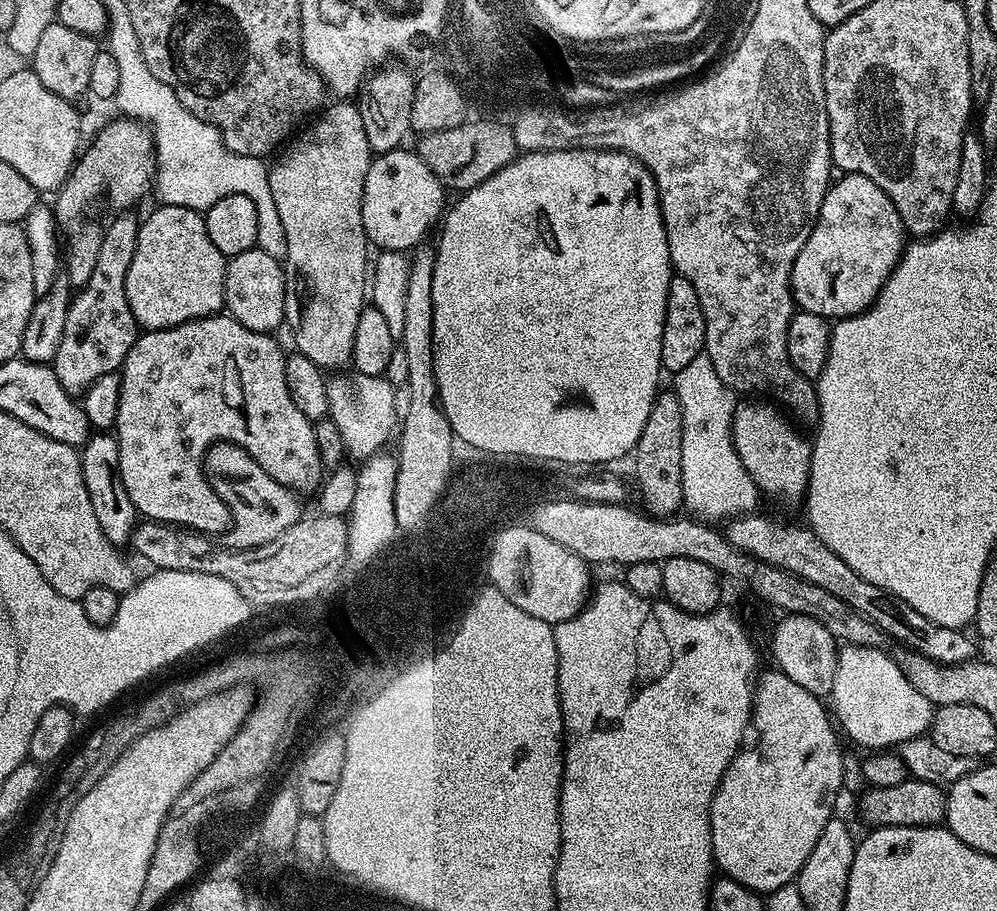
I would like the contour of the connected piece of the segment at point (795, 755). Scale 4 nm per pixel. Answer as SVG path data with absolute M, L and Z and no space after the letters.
M777 668L762 672L755 683L750 724L754 736L756 732L756 745L737 752L710 806L715 867L719 871L721 868L727 879L754 892L771 894L793 883L802 866L806 866L806 858L810 858L810 850L814 850L822 830L826 830L826 822L833 819L832 807L844 784L844 756L840 753L840 740L832 729L833 717L827 707L824 709L824 704L821 697L810 694Z

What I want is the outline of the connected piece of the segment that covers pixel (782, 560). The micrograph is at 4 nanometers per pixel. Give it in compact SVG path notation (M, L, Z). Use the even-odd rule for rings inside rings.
M740 516L729 522L726 537L738 550L783 572L789 572L800 580L822 586L822 590L834 594L834 598L842 598L846 606L881 628L889 641L897 640L897 645L909 648L911 652L922 654L939 664L961 664L977 655L977 641L971 635L968 637L967 631L930 622L930 618L918 614L918 610L914 610L914 606L907 604L902 597L895 596L887 588L880 588L876 581L866 579L859 572L850 570L844 559L834 554L834 550L830 550L830 546L822 542L818 534L800 524L779 524L768 516Z

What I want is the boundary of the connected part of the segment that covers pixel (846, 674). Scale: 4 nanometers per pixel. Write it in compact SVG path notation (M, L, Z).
M844 644L839 649L838 672L830 697L832 710L838 715L844 710L844 728L864 750L888 750L915 736L923 736L932 723L934 706L910 684L891 655L884 648L867 648Z

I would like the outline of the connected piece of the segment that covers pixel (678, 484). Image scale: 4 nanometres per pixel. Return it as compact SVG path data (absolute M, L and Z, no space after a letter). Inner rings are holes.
M661 391L657 395L654 406L650 410L650 418L646 418L646 426L642 426L642 434L634 449L636 456L636 480L640 483L640 492L644 495L643 507L653 517L668 518L680 508L680 503L686 500L684 483L682 482L682 406L678 402L675 391Z

